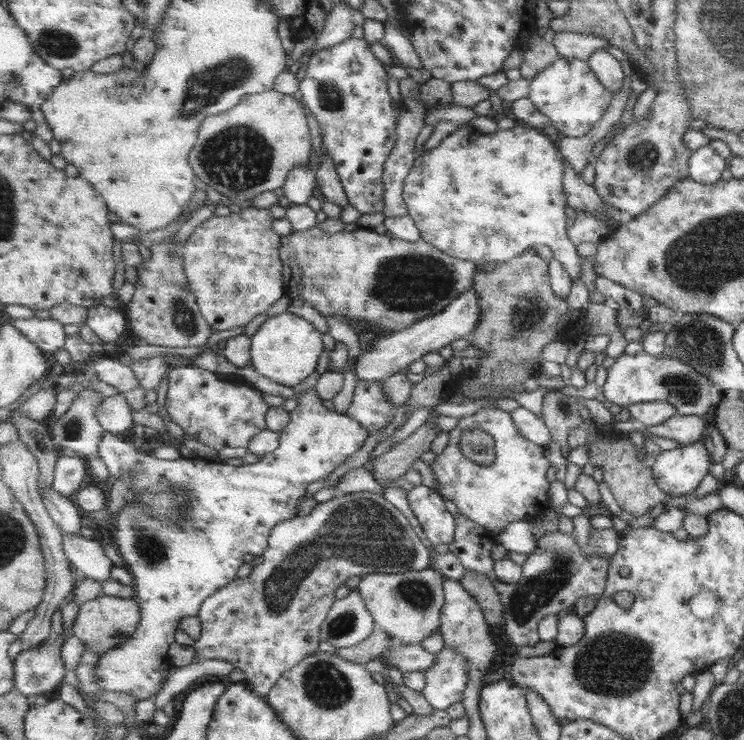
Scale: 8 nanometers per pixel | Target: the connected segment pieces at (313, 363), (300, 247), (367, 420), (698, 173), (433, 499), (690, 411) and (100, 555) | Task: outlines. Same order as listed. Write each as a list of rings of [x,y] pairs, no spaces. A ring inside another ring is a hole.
[[[286,310],[266,319],[252,337],[253,366],[271,380],[288,387],[301,384],[318,368],[323,354],[322,332],[306,318]]]
[[[320,222],[315,228],[282,236],[280,257],[284,265],[282,277],[286,295],[291,300],[306,300],[323,316],[342,316],[356,326],[387,333],[409,328],[425,317],[442,312],[460,294],[473,288],[474,276],[480,272],[475,262],[445,254],[423,238],[409,242],[393,236],[389,238],[372,228],[357,225],[352,231],[345,228],[329,234]]]
[[[359,379],[354,392],[354,403],[347,411],[347,415],[366,426],[370,434],[393,426],[397,422],[396,412],[401,407],[383,392],[382,384],[381,380],[367,382]]]
[[[707,144],[691,152],[687,161],[688,176],[699,184],[713,184],[726,176],[727,160],[723,160]]]
[[[417,485],[408,493],[408,504],[421,524],[423,533],[432,546],[455,542],[455,516],[447,510],[445,500],[439,492],[429,486]]]
[[[645,350],[634,354],[623,353],[619,356],[607,370],[607,379],[602,386],[607,401],[620,407],[660,400],[668,402],[675,409],[676,414],[699,416],[702,419],[714,403],[711,400],[712,388],[714,388],[713,384],[705,375],[698,373],[681,359],[668,353],[656,357]]]
[[[63,534],[63,549],[71,565],[85,576],[105,582],[111,578],[113,562],[99,542],[83,538],[81,534]]]

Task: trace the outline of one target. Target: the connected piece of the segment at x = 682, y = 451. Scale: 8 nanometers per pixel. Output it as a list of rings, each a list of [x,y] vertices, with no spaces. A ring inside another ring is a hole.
[[[699,440],[660,451],[651,467],[651,478],[667,496],[685,496],[695,491],[709,466],[707,451]]]

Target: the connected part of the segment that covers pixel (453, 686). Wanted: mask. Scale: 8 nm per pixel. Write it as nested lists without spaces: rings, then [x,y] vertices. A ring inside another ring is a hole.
[[[444,645],[436,654],[436,663],[425,671],[426,687],[422,693],[437,710],[447,710],[462,702],[468,685],[470,666],[465,655]]]

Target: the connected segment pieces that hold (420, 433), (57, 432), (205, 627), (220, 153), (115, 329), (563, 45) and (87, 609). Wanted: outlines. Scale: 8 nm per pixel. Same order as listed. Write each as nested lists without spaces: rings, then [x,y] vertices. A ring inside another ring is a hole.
[[[425,421],[406,439],[393,445],[391,450],[373,459],[373,477],[379,484],[403,478],[421,454],[432,450],[432,442],[439,435],[437,426]]]
[[[92,389],[80,391],[69,412],[50,426],[55,445],[70,448],[84,459],[100,458],[99,443],[106,430],[96,417],[96,410],[104,398]]]
[[[369,493],[335,496],[333,500],[317,505],[309,516],[297,516],[280,522],[273,529],[269,548],[262,556],[262,563],[253,567],[247,577],[237,577],[203,602],[198,616],[202,635],[193,647],[196,657],[200,659],[232,662],[245,674],[244,682],[264,699],[288,670],[319,652],[323,623],[338,601],[338,588],[347,578],[376,572],[397,574],[422,571],[429,569],[431,562],[429,550],[403,512],[382,495],[376,498],[375,494]]]
[[[275,89],[246,94],[234,108],[207,118],[197,138],[190,152],[195,174],[220,194],[239,201],[283,187],[294,166],[306,166],[313,148],[300,97]]]
[[[97,305],[88,309],[86,324],[96,333],[108,349],[127,330],[127,318],[119,308]]]
[[[562,31],[555,35],[552,44],[564,58],[589,61],[597,50],[611,46],[608,39],[597,35],[585,35],[572,31]]]
[[[103,594],[96,600],[91,600],[80,606],[77,621],[75,626],[73,626],[74,636],[80,638],[86,644],[87,649],[101,655],[131,640],[136,635],[136,632],[138,632],[141,620],[142,610],[138,600]]]

